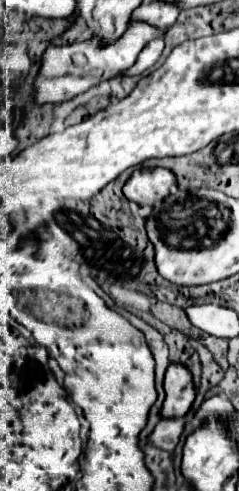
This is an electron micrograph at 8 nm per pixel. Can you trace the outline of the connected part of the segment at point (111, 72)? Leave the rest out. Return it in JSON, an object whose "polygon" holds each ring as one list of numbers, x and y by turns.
{"polygon":[[130,22,124,36,106,48,102,48,96,40,48,48,40,58,40,70,38,70,38,78,34,84,34,102,36,104,66,102,66,100,72,100,74,96,86,92,88,88,100,84,102,80,110,80,110,78,118,76,122,70,134,66,140,50,146,46,146,42,150,42,152,38,160,38,160,36,164,36,164,32,160,32,144,22]]}

